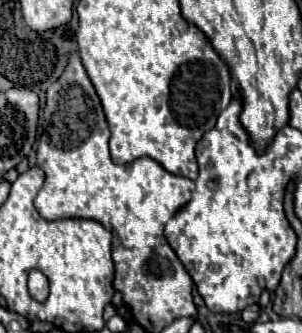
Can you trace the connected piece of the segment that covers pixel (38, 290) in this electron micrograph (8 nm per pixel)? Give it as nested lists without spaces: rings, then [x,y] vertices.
[[[32,270],[28,274],[28,292],[38,302],[44,302],[48,298],[48,278],[40,270]]]

